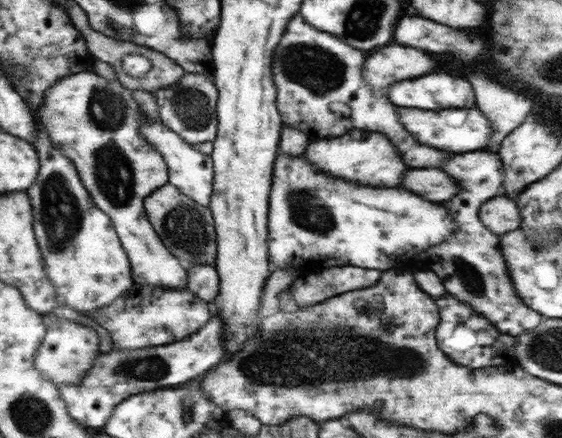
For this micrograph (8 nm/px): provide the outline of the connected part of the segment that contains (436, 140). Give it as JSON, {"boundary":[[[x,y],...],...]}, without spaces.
{"boundary":[[[401,107],[398,109],[402,109],[402,115],[399,115],[399,119],[402,119],[402,125],[406,125],[406,131],[410,133],[410,135],[418,135],[418,139],[422,139],[422,143],[426,143],[428,147],[438,147],[440,151],[452,151],[452,153],[464,153],[464,151],[476,151],[476,149],[480,149],[480,147],[484,147],[484,143],[486,143],[486,139],[490,139],[492,137],[488,137],[488,133],[492,131],[493,133],[493,125],[490,124],[489,117],[486,117],[485,113],[480,113],[478,109],[442,109],[442,111],[422,111],[422,109],[408,109],[408,107]]]}

